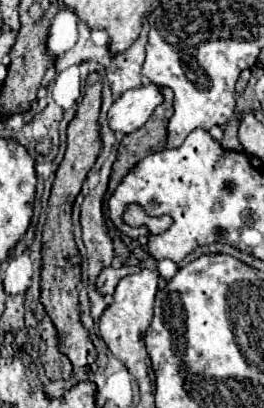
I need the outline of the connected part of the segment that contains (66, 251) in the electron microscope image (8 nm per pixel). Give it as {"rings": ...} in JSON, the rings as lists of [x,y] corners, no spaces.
{"rings":[[[90,73],[86,79],[86,93],[82,103],[78,105],[76,119],[68,125],[68,147],[64,161],[60,163],[56,171],[56,179],[52,183],[50,193],[50,205],[48,205],[48,217],[44,223],[42,233],[42,305],[46,307],[52,323],[58,329],[58,347],[60,351],[74,363],[74,365],[90,365],[96,361],[96,349],[92,345],[90,333],[80,321],[80,301],[78,293],[82,287],[82,257],[78,253],[74,231],[72,231],[72,205],[78,197],[82,183],[86,179],[86,173],[96,163],[100,151],[102,151],[102,139],[100,139],[100,105],[102,105],[102,77],[100,73]]]}

